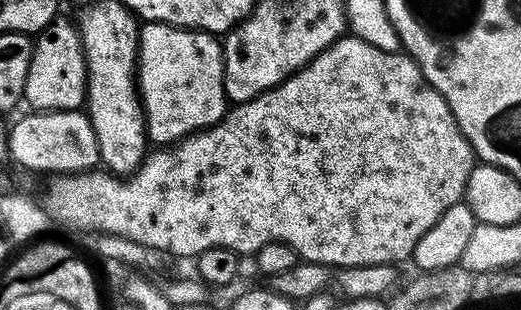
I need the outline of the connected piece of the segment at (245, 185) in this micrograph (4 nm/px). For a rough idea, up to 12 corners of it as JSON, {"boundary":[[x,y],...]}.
{"boundary":[[344,35],[135,173],[51,176],[70,229],[194,259],[413,258],[474,148]]}

